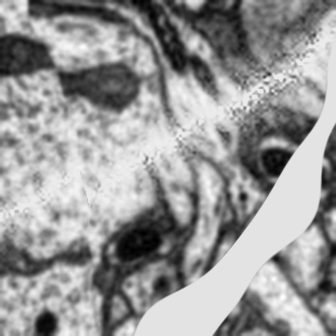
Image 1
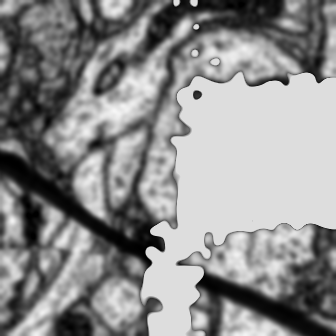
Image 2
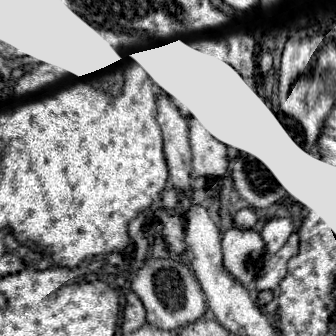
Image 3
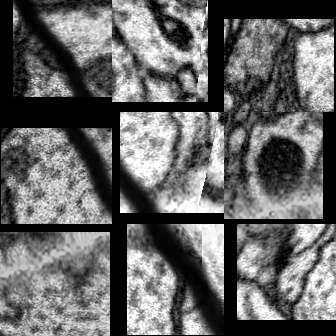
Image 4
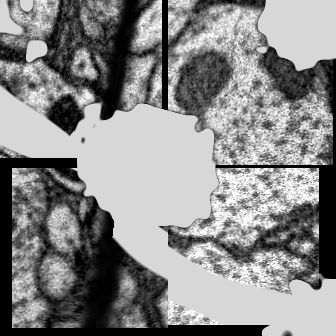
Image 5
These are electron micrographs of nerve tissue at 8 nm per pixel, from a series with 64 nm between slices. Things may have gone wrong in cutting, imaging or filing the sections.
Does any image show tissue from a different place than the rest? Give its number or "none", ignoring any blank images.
none

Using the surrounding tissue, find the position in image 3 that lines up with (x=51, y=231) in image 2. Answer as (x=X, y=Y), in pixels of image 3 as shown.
(x=242, y=273)

